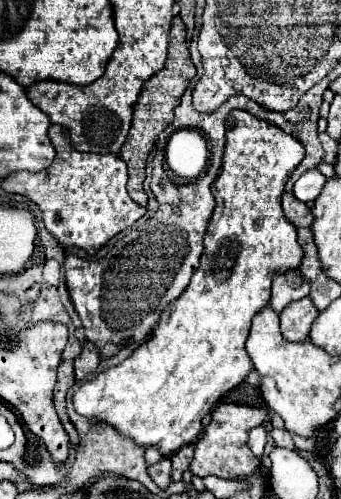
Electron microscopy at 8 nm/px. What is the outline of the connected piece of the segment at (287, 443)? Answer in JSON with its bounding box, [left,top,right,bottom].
[270,428,294,450]

